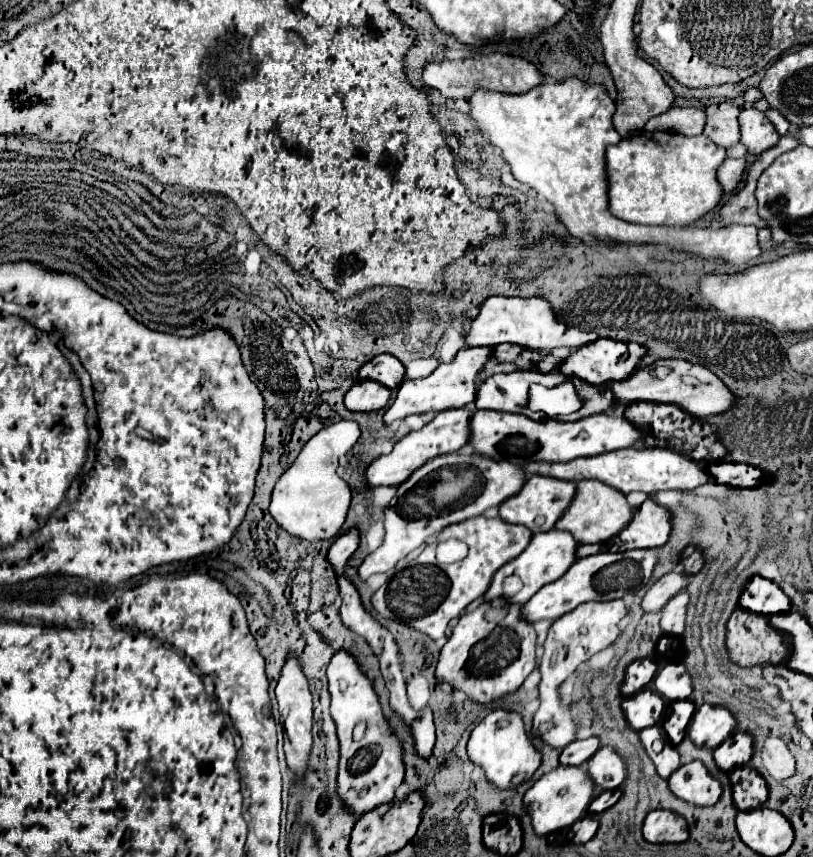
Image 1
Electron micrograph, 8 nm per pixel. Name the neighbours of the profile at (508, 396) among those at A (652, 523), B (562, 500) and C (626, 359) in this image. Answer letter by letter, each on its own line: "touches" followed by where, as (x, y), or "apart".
A: apart
B: apart
C: touches (561, 373)

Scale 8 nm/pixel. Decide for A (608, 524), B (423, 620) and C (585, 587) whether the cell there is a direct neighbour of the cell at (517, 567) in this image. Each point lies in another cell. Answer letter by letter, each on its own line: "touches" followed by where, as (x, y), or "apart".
A: touches (568, 532)
B: touches (505, 563)
C: touches (550, 582)

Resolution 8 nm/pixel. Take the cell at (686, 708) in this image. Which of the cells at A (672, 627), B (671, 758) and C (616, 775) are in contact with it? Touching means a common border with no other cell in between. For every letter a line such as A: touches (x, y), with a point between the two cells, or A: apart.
A: apart
B: touches (666, 735)
C: apart

